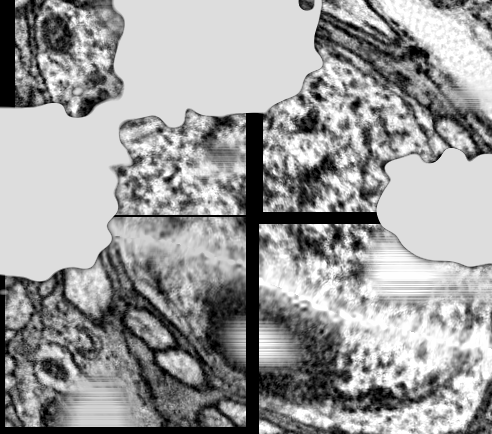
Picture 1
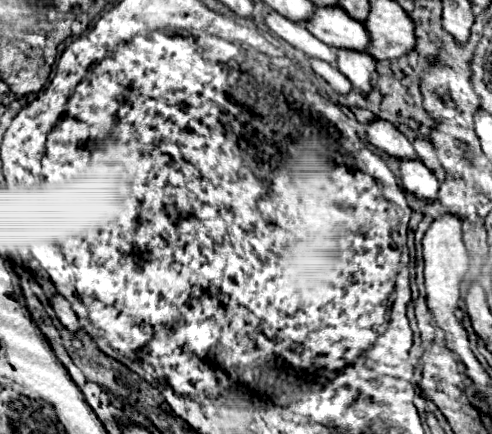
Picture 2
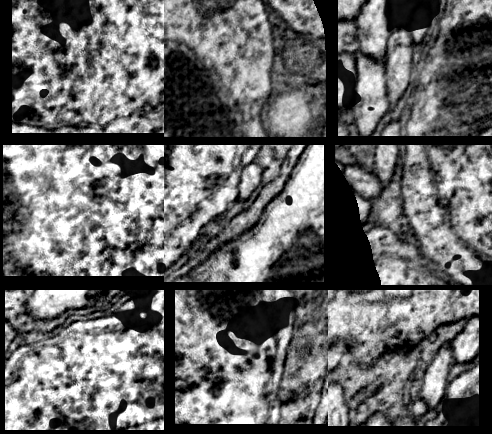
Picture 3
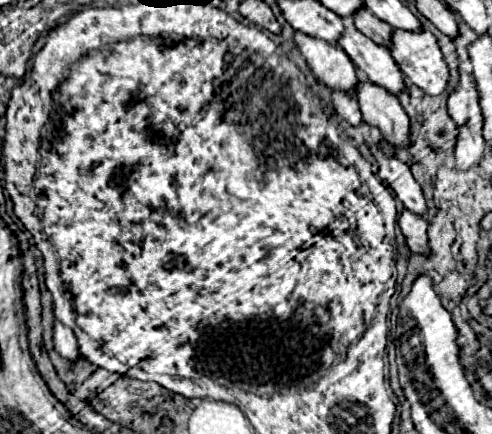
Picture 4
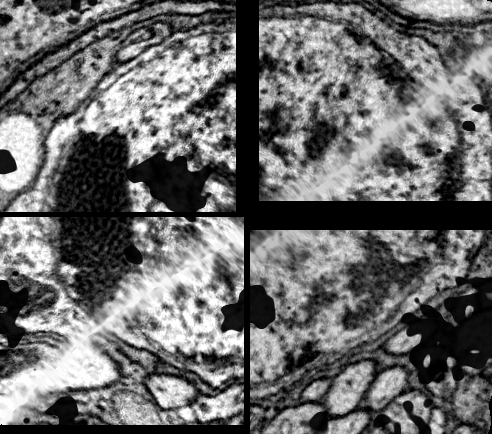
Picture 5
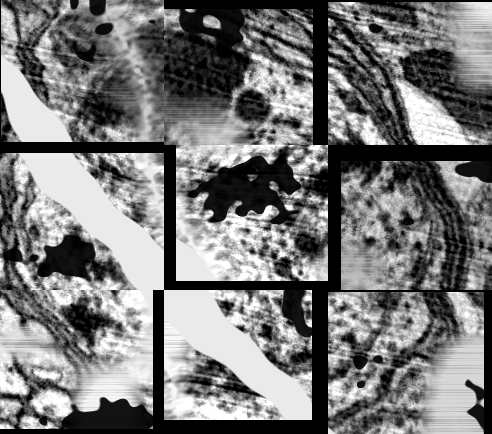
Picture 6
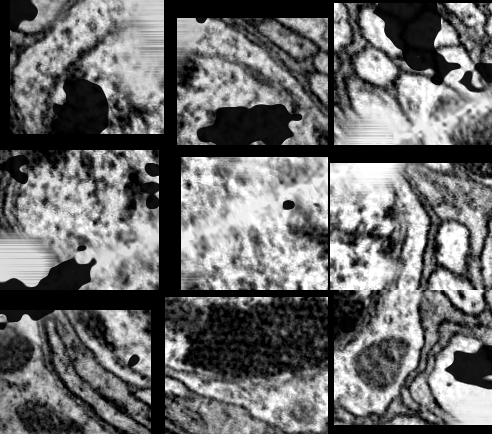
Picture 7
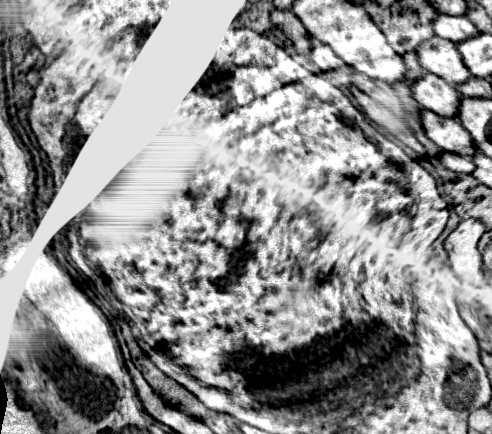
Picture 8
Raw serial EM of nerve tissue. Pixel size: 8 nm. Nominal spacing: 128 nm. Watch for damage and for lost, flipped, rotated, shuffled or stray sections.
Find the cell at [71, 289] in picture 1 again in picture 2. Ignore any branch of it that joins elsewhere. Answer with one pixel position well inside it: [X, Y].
[447, 262]

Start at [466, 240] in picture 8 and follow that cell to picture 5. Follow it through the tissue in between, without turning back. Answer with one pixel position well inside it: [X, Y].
[238, 398]

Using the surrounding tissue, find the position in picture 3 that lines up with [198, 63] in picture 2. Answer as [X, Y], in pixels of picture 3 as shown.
[465, 174]

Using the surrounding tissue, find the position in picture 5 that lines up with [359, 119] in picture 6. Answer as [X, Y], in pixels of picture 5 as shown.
[200, 54]

